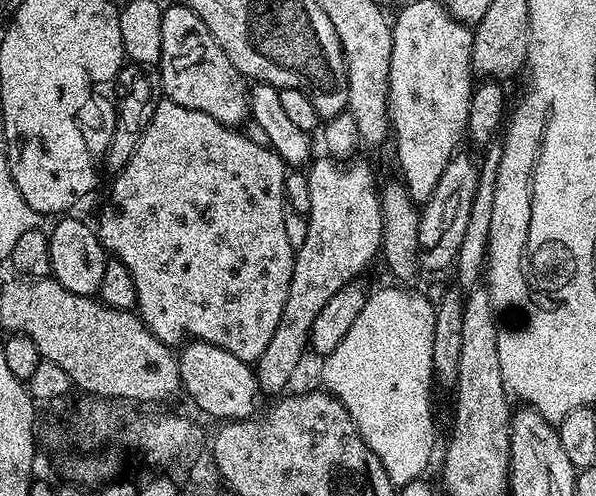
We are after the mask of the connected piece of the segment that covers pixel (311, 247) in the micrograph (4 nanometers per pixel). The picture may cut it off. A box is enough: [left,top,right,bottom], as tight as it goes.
[254,159,383,395]

